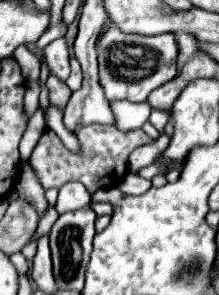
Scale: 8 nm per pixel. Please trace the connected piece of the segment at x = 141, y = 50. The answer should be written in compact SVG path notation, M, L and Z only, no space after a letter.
M110 24L104 36L98 40L98 64L100 64L100 84L108 100L130 100L146 102L148 94L166 84L176 76L176 56L178 44L174 34L162 36L138 36L124 34L116 24Z

